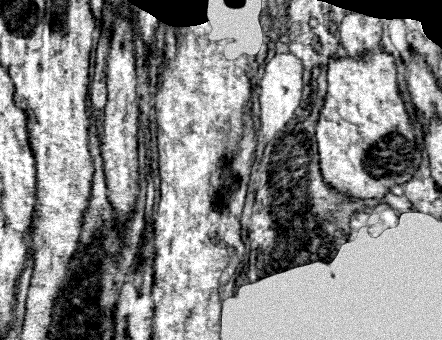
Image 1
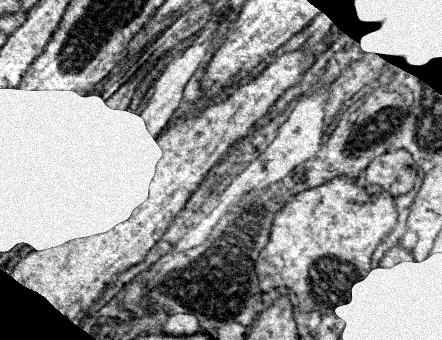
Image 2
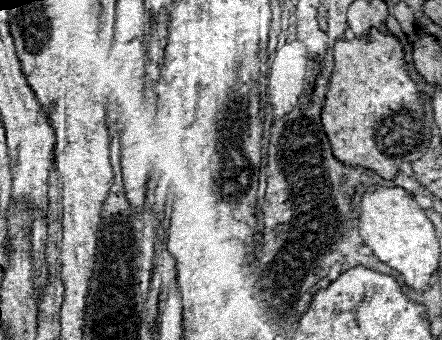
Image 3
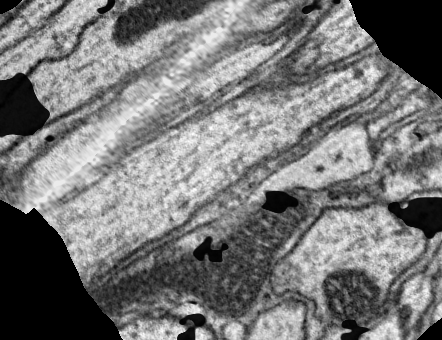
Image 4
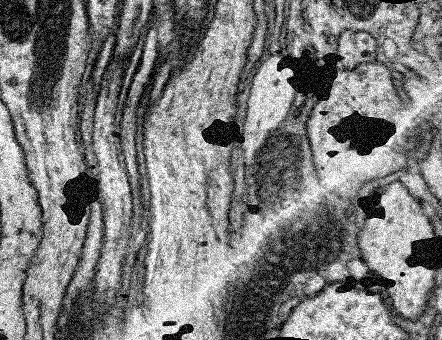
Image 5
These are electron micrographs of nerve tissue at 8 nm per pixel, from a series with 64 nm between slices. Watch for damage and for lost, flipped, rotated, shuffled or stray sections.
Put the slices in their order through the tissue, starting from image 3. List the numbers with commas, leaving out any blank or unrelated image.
3, 1, 5, 4, 2

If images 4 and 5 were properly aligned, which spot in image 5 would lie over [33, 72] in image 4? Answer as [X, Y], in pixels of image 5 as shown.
[23, 277]

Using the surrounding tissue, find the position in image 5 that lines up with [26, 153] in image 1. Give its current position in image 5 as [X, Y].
[22, 149]

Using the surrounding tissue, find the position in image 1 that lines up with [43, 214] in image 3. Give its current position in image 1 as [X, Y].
[22, 195]

